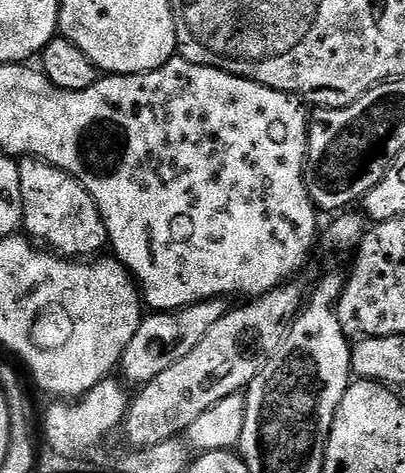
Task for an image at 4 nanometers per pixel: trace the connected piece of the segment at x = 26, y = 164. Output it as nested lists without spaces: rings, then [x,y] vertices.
[[[33,158],[18,160],[20,170],[20,198],[22,199],[22,228],[31,241],[45,246],[63,258],[94,258],[101,248],[107,247],[106,227],[100,210],[76,182],[64,170],[53,168],[48,162]]]

